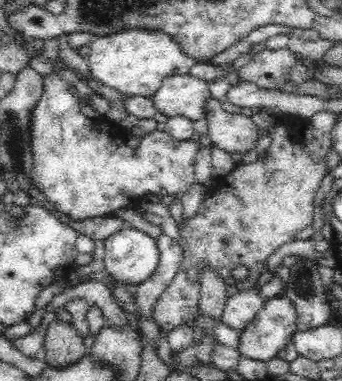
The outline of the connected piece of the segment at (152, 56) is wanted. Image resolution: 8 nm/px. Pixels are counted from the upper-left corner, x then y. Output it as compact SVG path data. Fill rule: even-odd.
M122 29L116 33L96 37L90 46L86 56L90 75L126 97L152 98L166 78L188 74L198 62L184 55L180 45L159 29Z

